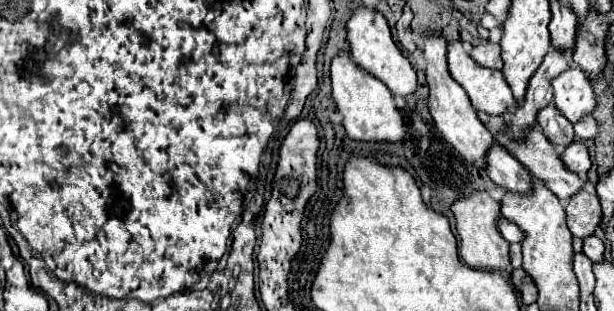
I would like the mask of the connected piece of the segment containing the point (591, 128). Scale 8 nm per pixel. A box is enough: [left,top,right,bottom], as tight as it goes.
[574,115,598,139]

